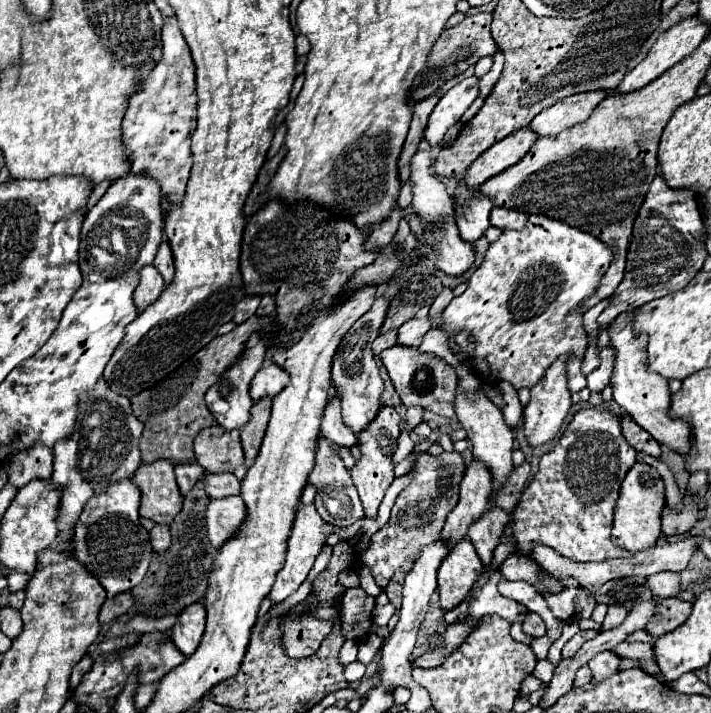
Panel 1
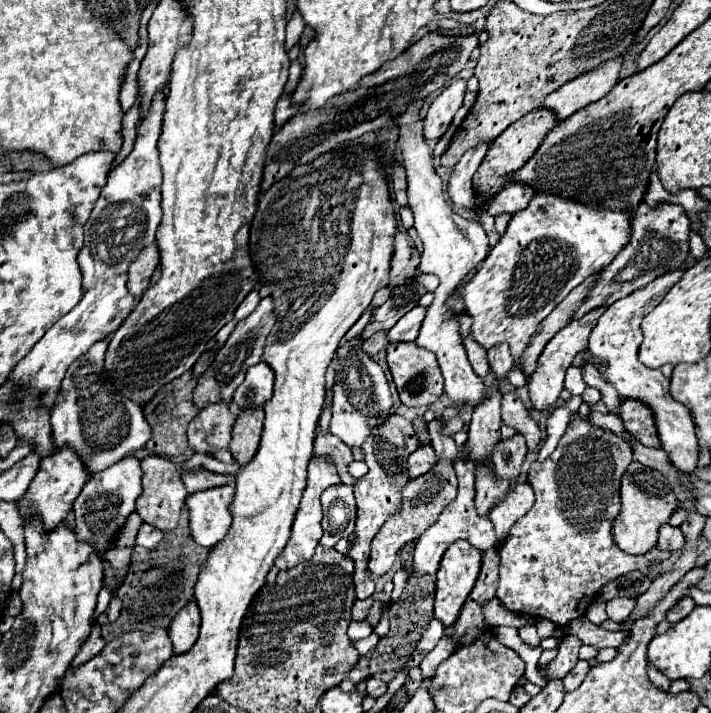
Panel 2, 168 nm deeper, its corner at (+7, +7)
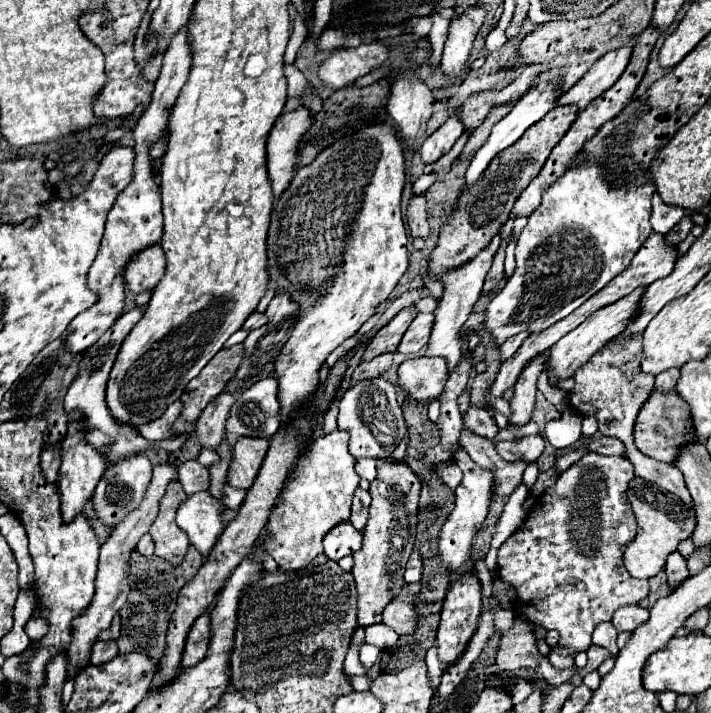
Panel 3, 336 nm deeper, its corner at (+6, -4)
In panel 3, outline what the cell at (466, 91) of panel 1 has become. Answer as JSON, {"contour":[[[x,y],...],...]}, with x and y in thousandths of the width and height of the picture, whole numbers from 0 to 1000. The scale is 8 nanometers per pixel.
{"contour":[[[633,164],[624,175],[616,178],[613,187],[608,187],[596,203],[591,206],[591,217],[594,217],[594,229],[596,231],[605,231],[605,229],[613,229],[622,217],[627,217],[636,203],[644,198],[644,192],[653,187],[653,175],[641,167],[641,164]]]}

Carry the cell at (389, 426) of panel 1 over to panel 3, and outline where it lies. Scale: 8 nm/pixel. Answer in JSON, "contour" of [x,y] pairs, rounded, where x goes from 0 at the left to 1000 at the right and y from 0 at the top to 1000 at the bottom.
{"contour":[[[532,644],[532,669],[520,677],[520,725],[512,742],[512,762],[495,778],[504,840],[504,879],[537,874],[537,857],[563,826],[568,823],[568,795],[582,770],[585,736],[588,736],[588,697],[591,675],[571,649],[554,649]]]}

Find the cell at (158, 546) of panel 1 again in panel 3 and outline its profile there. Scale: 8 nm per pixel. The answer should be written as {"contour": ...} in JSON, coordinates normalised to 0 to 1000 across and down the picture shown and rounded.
{"contour":[[[200,750],[194,764],[191,764],[191,773],[205,778],[205,781],[214,781],[217,778],[217,759],[214,759],[214,753],[211,750]]]}

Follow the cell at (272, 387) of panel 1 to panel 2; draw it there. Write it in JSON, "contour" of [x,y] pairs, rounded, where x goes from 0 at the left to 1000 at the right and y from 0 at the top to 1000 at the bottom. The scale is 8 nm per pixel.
{"contour":[[[364,508],[353,513],[350,522],[345,525],[345,533],[328,553],[328,567],[336,575],[353,575],[353,572],[370,569],[384,553],[384,533],[387,527],[378,511]]]}

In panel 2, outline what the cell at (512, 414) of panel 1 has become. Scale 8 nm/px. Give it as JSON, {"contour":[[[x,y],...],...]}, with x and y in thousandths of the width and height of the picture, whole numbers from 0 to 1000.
{"contour":[[[702,482],[702,485],[693,485],[685,496],[688,496],[688,513],[699,527],[699,533],[710,533],[716,519],[722,516],[722,502],[716,488],[710,482]]]}

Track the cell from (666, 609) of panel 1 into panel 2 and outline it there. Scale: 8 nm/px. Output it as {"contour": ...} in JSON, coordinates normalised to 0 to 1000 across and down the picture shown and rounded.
{"contour":[[[961,836],[961,839],[935,861],[935,870],[944,872],[944,875],[949,875],[949,872],[961,870],[975,853],[977,853],[977,844],[975,844],[969,836]]]}

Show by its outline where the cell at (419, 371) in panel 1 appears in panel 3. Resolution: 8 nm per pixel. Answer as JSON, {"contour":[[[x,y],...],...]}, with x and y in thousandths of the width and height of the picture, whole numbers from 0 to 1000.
{"contour":[[[585,501],[574,504],[560,518],[563,543],[574,551],[574,560],[608,562],[616,560],[627,532],[627,504],[616,501]]]}

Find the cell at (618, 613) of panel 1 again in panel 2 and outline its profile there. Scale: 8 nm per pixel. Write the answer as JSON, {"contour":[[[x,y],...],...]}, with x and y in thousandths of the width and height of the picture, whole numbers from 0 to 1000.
{"contour":[[[862,839],[854,844],[854,864],[862,872],[876,872],[890,856],[890,850],[893,850],[890,839]]]}

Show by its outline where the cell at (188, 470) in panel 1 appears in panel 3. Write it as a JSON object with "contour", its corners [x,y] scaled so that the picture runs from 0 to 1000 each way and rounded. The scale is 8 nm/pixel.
{"contour":[[[323,680],[315,683],[315,705],[318,705],[323,714],[335,717],[335,711],[340,708],[340,700],[343,700],[343,697],[346,697],[346,689],[343,689],[343,686],[329,686],[329,683],[323,683]]]}

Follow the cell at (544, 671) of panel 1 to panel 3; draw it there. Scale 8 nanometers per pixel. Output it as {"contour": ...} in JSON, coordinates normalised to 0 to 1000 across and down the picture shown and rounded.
{"contour":[[[774,916],[771,919],[771,924],[774,924],[774,930],[779,933],[779,935],[785,935],[785,938],[793,938],[793,935],[805,935],[807,933],[807,921],[805,919],[788,919],[788,916]]]}

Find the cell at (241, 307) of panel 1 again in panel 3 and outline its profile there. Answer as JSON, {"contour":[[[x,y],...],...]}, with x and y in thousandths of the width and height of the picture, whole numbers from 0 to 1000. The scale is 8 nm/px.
{"contour":[[[357,436],[349,447],[346,447],[346,453],[343,453],[343,459],[340,461],[346,461],[346,464],[357,464],[357,461],[363,461],[363,459],[368,459],[368,456],[374,456],[374,442],[371,439],[363,439],[363,436]]]}

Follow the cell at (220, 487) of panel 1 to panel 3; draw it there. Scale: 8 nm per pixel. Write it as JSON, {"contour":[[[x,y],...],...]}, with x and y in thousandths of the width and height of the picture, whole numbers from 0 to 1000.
{"contour":[[[262,647],[259,652],[253,652],[250,663],[253,663],[250,675],[256,677],[262,694],[273,694],[278,689],[293,689],[295,666],[293,666],[293,658],[287,652],[281,652],[278,647]]]}

